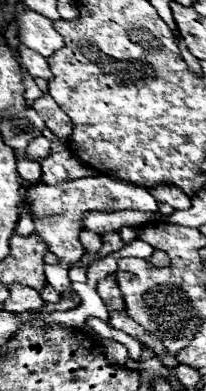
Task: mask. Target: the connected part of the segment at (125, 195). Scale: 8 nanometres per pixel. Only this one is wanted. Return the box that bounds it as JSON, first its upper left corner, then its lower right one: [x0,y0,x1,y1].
[21,176,157,292]

